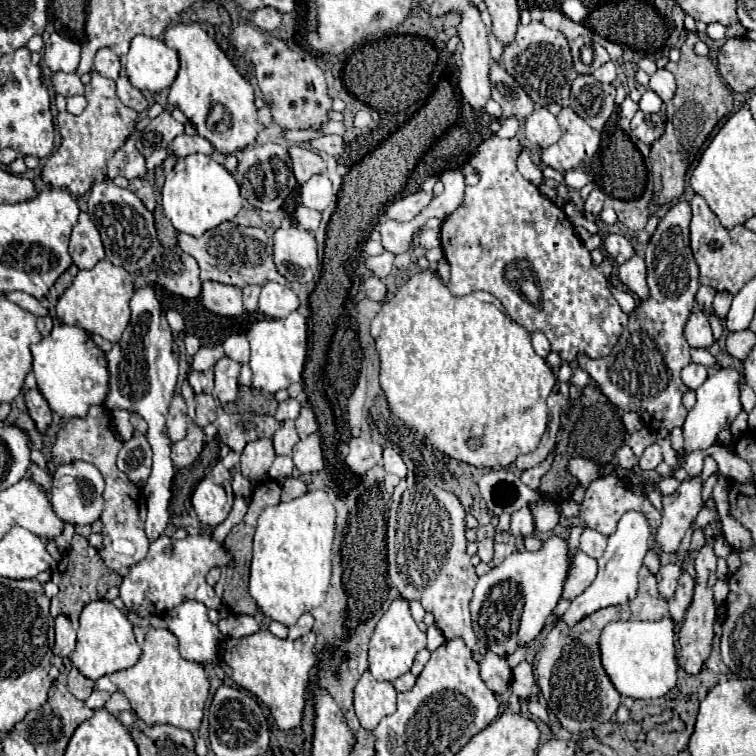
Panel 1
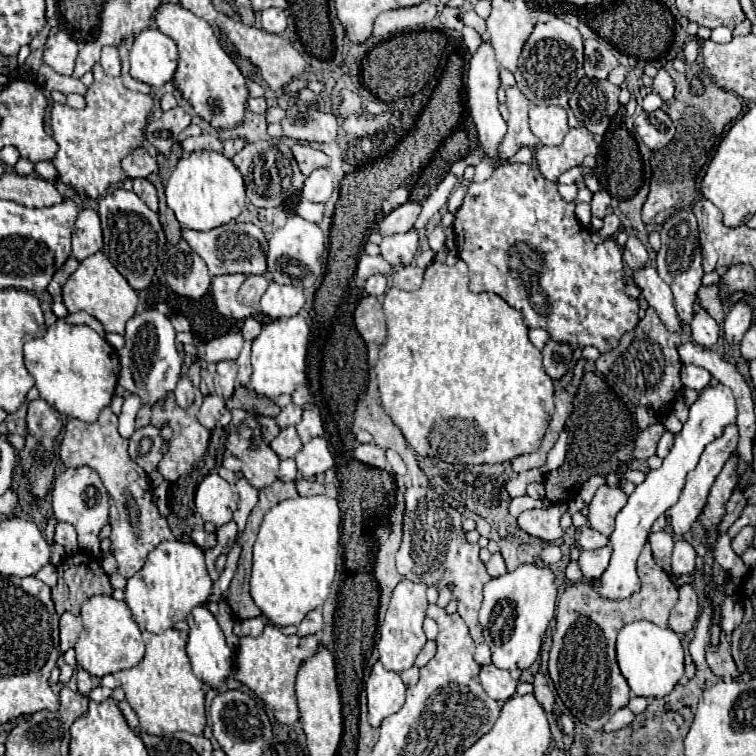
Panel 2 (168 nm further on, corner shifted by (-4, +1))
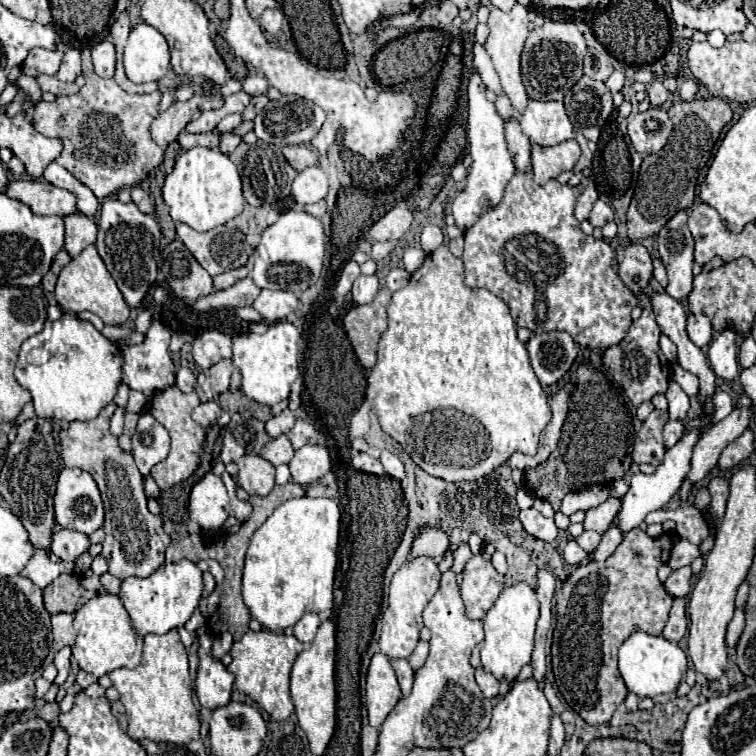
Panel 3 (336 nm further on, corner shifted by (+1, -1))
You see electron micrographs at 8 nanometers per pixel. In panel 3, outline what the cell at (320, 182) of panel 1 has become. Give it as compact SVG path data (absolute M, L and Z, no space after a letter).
M309 166L297 174L291 184L291 194L299 206L319 202L327 196L327 176L319 166Z

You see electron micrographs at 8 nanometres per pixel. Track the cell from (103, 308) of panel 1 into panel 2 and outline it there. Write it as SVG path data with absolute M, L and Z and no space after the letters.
M96 252L92 258L86 258L84 262L80 262L78 270L64 284L62 296L70 314L84 310L96 320L100 320L100 324L104 326L104 332L116 332L116 334L124 334L124 326L134 316L136 304L138 304L138 292L112 266L112 262L108 262L104 252Z

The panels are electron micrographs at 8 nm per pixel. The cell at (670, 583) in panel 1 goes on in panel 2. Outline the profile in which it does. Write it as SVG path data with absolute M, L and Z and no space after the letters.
M676 540L674 544L674 554L672 554L672 576L674 578L680 578L680 576L686 576L686 574L692 574L694 572L694 558L696 558L696 552L694 548L684 542L684 540Z

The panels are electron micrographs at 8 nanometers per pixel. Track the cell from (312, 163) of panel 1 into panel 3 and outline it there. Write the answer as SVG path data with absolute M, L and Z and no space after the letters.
M283 146L283 156L297 172L319 162L317 154L307 146Z

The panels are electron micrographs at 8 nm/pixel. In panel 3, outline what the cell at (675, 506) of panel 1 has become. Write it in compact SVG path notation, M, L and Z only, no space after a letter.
M743 392L735 402L733 412L721 422L717 422L715 426L711 426L695 444L693 458L691 458L691 470L685 478L685 484L681 486L681 498L687 498L691 484L705 478L717 466L721 450L731 440L737 440L747 430L751 416L753 416L753 402Z

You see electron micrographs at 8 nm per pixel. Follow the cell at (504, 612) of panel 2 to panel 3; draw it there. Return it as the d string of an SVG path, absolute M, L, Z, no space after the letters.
M523 582L505 588L499 600L493 604L491 612L487 612L487 616L483 618L485 640L481 644L481 664L497 680L507 680L509 684L513 684L521 668L529 664L537 618L539 618L539 600L535 596L535 590Z

